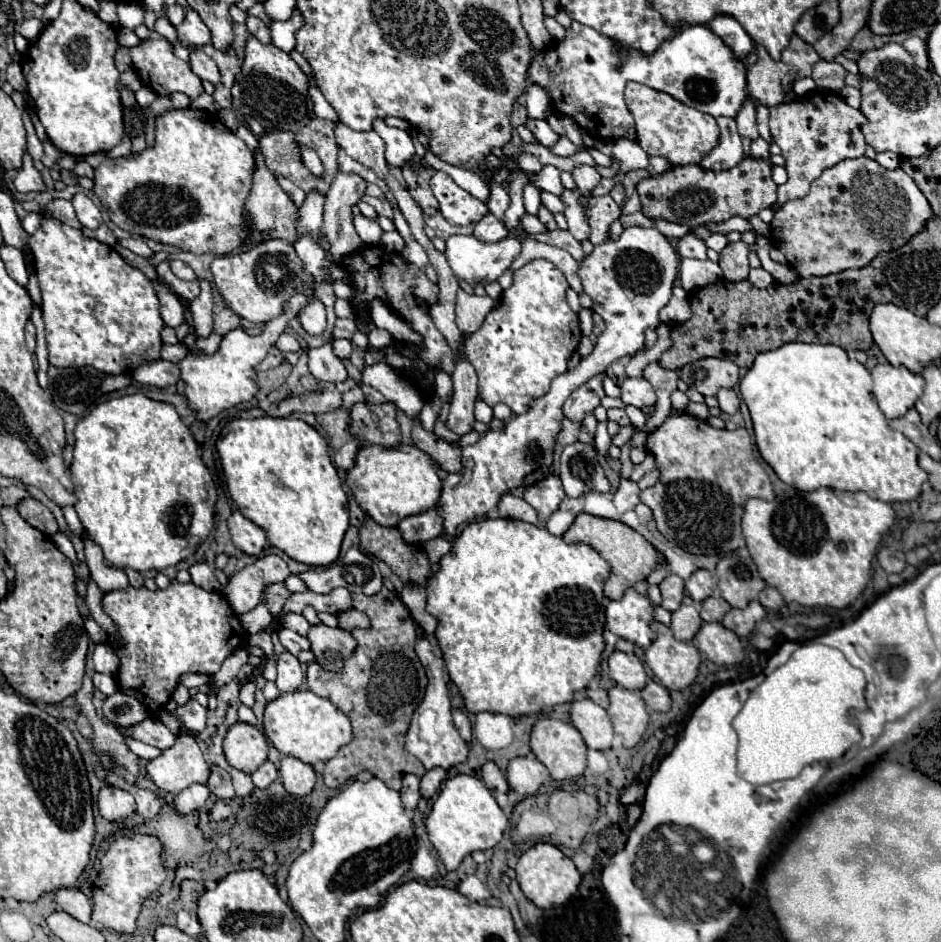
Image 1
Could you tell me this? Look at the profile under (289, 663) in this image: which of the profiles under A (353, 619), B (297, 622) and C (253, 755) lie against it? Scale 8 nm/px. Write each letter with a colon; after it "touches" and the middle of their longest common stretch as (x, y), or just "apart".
A: apart
B: apart
C: apart

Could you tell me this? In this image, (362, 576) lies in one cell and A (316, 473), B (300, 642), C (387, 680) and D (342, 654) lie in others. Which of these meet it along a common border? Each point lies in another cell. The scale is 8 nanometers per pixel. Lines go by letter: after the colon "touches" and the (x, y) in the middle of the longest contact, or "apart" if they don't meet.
A: touches (329, 563)
B: apart
C: touches (366, 594)
D: apart

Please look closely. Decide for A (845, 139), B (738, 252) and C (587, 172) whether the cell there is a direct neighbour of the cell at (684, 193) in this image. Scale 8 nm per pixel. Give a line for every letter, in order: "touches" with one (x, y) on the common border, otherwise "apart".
A: touches (776, 197)
B: apart
C: apart

